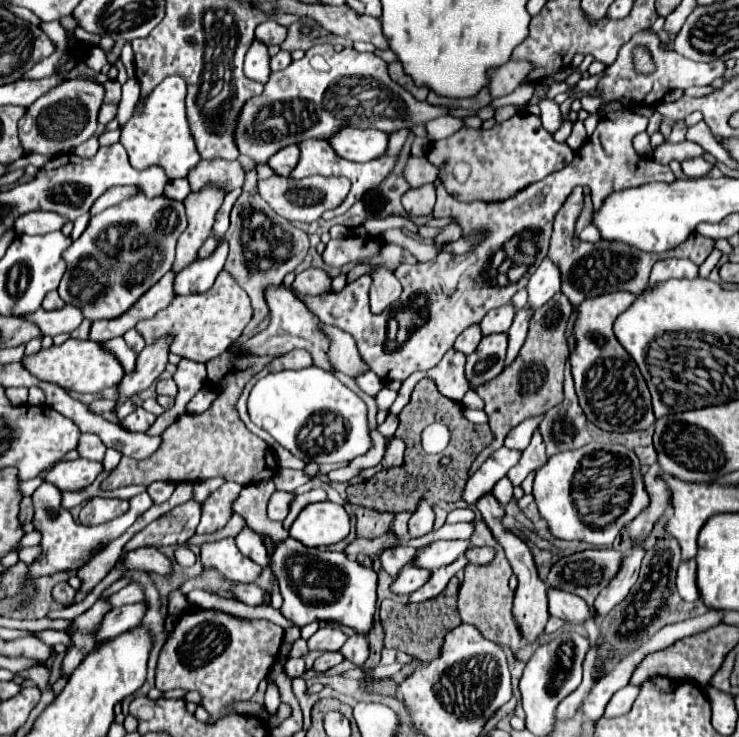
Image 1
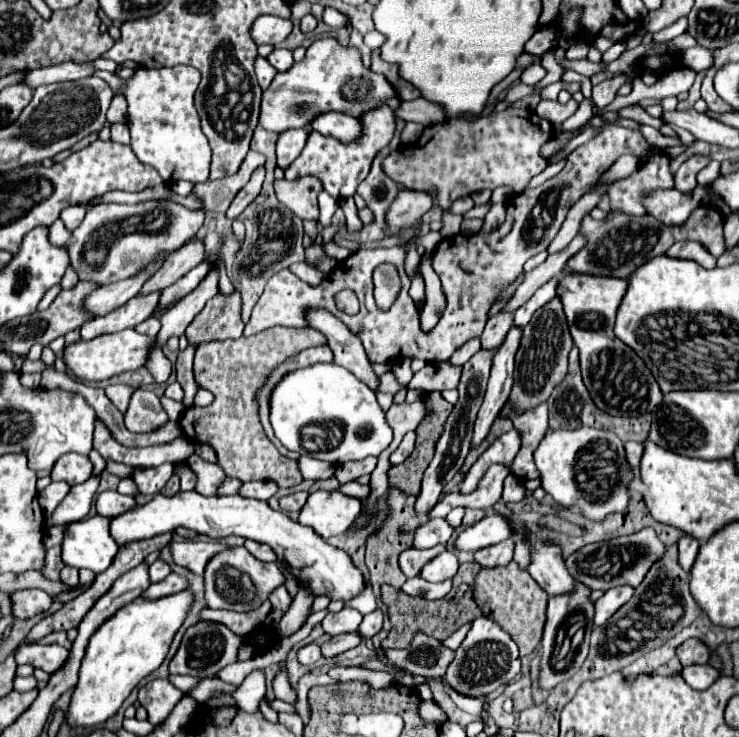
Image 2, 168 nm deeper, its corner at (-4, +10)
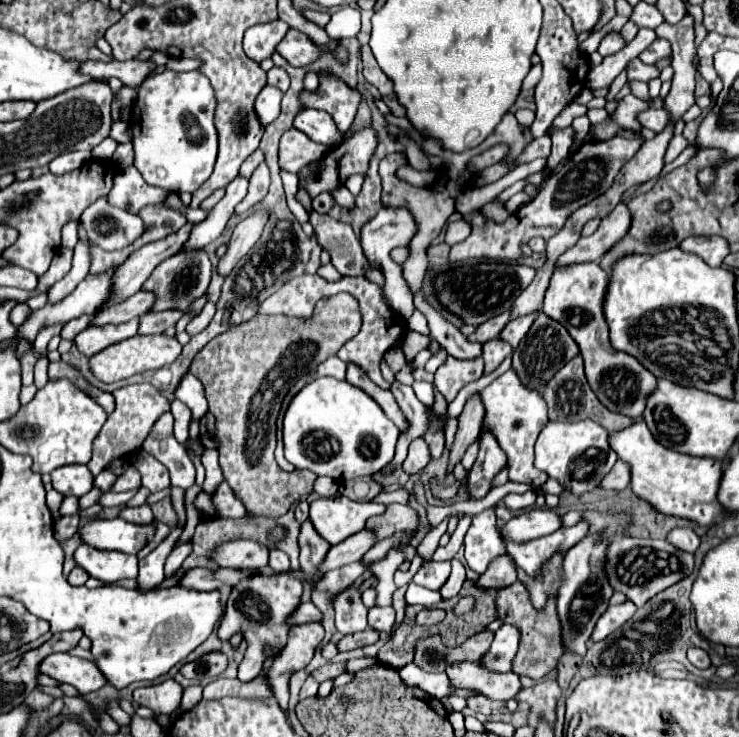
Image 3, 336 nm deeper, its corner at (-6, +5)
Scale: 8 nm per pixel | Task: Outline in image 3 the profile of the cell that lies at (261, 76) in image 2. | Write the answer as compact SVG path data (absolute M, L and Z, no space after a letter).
M265 85L255 101L255 111L259 113L259 121L263 125L275 121L275 115L279 115L279 105L281 105L281 89L275 89L273 85Z

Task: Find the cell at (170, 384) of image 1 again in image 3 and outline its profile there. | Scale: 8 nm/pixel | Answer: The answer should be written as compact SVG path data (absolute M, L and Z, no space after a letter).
M175 399L171 403L171 413L175 417L175 437L179 443L183 443L189 437L189 421L191 421L191 411L185 403Z

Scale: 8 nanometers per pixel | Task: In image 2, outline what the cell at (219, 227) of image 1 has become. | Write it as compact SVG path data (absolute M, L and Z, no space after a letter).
M259 166L259 168L253 172L251 180L237 192L235 200L231 202L231 206L229 206L229 210L227 210L227 218L235 220L235 218L241 216L241 212L243 212L243 210L257 198L257 194L261 192L263 180L265 180L265 166Z

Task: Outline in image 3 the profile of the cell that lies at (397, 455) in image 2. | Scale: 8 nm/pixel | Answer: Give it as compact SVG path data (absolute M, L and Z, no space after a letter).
M415 439L415 441L409 445L409 455L407 455L407 459L403 461L403 471L405 471L407 475L413 475L413 473L417 473L419 469L423 469L427 463L429 463L427 443L425 443L423 439Z

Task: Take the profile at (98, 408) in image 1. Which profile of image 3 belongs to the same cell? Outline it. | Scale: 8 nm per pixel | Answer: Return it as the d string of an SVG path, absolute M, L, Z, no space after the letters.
M141 383L141 385L125 385L117 391L113 391L115 397L115 411L107 417L99 437L93 443L93 457L87 463L87 467L91 469L93 475L99 475L107 461L115 459L115 457L131 457L137 449L141 449L143 437L147 437L147 433L151 431L151 425L155 423L155 419L163 413L169 411L169 401L149 383Z

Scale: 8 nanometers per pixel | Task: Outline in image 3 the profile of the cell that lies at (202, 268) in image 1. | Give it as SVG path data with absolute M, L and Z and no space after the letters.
M171 309L171 311L153 311L153 313L145 313L143 317L139 317L139 333L141 335L153 335L153 333L163 333L167 327L173 327L179 319L181 319L181 311L179 309Z

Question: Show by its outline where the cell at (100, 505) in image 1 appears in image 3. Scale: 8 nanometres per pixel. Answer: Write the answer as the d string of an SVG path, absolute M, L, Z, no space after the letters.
M149 505L123 507L123 509L119 511L119 517L125 519L125 521L131 521L131 523L139 523L139 525L145 525L145 523L151 523L151 521L153 521L153 513L151 513Z

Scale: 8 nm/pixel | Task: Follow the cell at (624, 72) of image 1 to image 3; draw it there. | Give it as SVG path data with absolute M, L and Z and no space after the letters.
M555 127L555 131L549 131L549 137L551 137L551 143L553 143L553 149L551 149L547 167L553 169L565 155L569 155L569 149L575 141L575 129L573 127L567 127L567 129Z

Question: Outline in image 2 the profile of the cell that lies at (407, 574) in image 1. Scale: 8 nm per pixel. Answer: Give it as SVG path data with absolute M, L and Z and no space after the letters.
M445 550L421 570L421 578L429 580L429 582L445 582L445 580L453 580L457 570L459 570L457 556L453 552Z

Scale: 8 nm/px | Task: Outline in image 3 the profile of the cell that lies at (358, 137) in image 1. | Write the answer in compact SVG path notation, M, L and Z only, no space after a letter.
M301 109L295 117L295 127L299 131L303 131L305 135L309 135L313 141L329 145L329 147L339 145L339 141L341 141L341 135L339 135L341 131L339 131L337 123L325 111Z

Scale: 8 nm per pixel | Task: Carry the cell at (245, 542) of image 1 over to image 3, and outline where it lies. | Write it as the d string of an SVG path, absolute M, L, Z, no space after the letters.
M269 549L269 567L279 573L279 571L287 571L289 569L289 557L279 551L279 549Z

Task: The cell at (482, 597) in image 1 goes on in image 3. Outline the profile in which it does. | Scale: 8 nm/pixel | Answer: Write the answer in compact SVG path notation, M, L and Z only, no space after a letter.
M517 579L513 585L497 589L495 607L497 607L497 613L501 613L501 621L515 625L521 633L519 651L517 651L517 657L515 657L515 669L513 671L517 675L541 679L551 669L555 669L557 657L563 655L563 645L559 641L559 617L557 617L557 611L555 611L555 601L551 601L551 597L549 597L547 605L543 609L537 609L531 603L531 593L529 593L527 585Z

